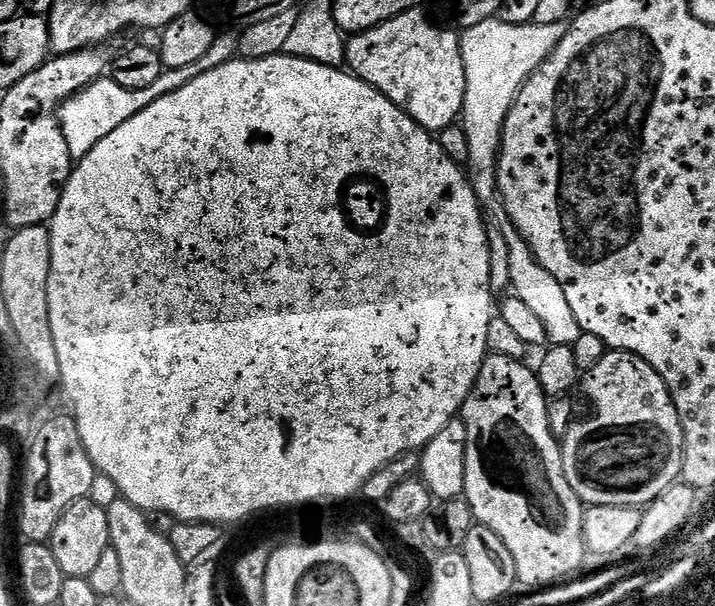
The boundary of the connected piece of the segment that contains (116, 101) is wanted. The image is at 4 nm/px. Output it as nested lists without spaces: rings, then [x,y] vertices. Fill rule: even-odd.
[[[232,34],[232,35],[230,35]],[[233,34],[219,35],[214,46],[207,51],[206,57],[194,62],[191,66],[165,69],[159,76],[153,86],[148,86],[146,90],[130,91],[124,86],[119,86],[116,80],[110,76],[103,76],[92,83],[90,86],[82,89],[78,94],[65,100],[60,106],[58,118],[62,126],[63,137],[66,138],[72,158],[77,161],[85,157],[111,131],[122,126],[123,122],[129,121],[134,114],[141,113],[151,102],[176,89],[181,89],[186,83],[193,81],[203,73],[200,67],[206,70],[224,64],[237,55],[238,42]]]

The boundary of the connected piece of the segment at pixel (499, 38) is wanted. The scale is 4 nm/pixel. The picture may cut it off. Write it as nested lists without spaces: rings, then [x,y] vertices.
[[[489,18],[463,29],[460,49],[462,62],[466,66],[466,98],[462,113],[462,127],[466,140],[469,142],[469,158],[472,162],[477,160],[495,161],[500,151],[500,135],[504,132],[504,120],[520,88],[528,80],[528,75],[544,63],[544,59],[556,49],[556,41],[564,37],[564,24],[551,24],[542,26],[535,22],[522,25],[508,25],[499,18]]]

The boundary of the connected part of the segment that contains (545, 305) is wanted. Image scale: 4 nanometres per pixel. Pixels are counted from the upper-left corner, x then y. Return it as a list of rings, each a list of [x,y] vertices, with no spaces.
[[[504,218],[499,221],[498,227],[505,235],[510,252],[510,278],[511,291],[526,307],[546,326],[546,334],[553,345],[572,345],[578,342],[581,330],[578,326],[578,318],[574,318],[574,310],[570,310],[570,302],[566,302],[566,294],[562,294],[562,286],[558,286],[558,278],[550,274],[536,260],[536,255],[525,242],[524,235],[512,225],[511,220]]]

